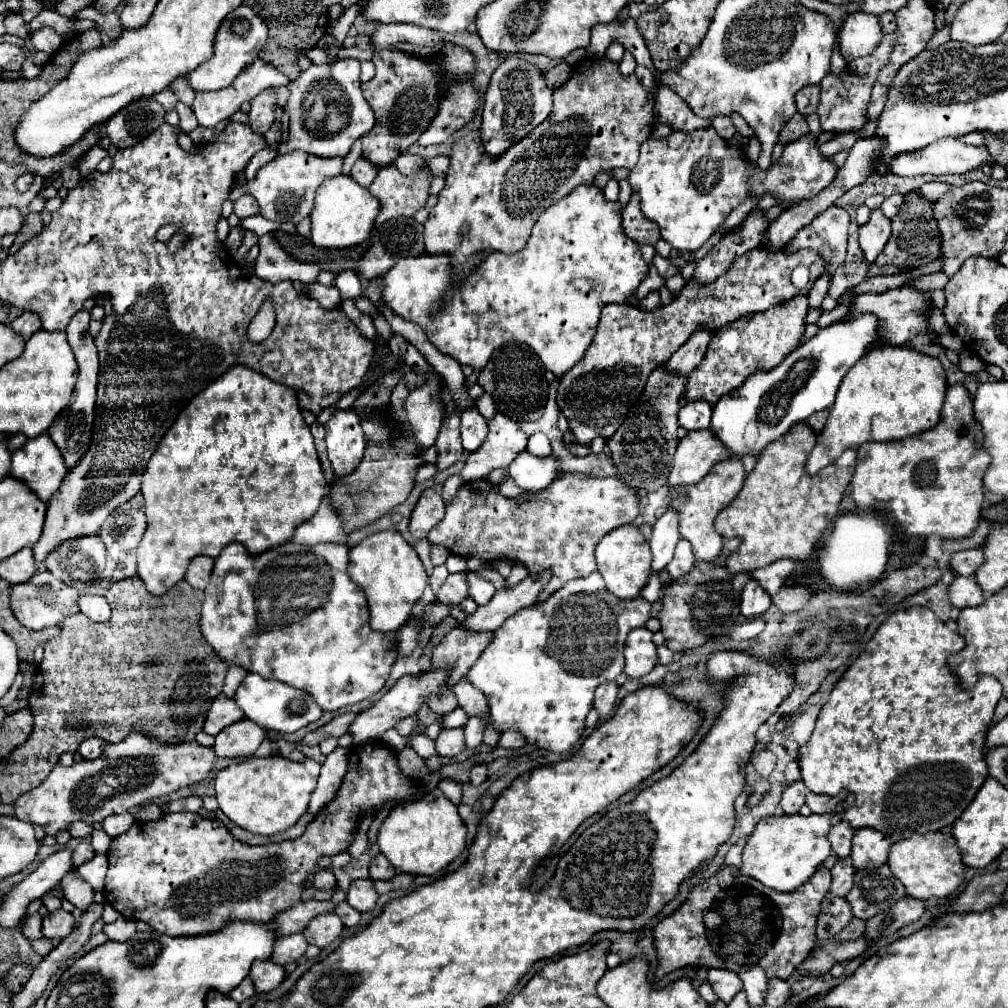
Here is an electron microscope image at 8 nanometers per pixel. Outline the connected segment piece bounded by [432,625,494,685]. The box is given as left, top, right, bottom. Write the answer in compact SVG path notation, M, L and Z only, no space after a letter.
M462 625L452 629L432 653L432 667L446 667L452 671L448 685L456 685L476 663L480 651L492 643L492 631L468 631Z

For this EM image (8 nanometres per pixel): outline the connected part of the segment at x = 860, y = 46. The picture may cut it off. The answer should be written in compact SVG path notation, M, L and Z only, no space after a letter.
M856 11L850 13L840 29L840 49L846 61L866 57L880 45L882 25L878 15Z

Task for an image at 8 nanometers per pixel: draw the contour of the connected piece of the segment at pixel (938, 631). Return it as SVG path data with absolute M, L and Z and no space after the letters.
M914 605L910 609L902 609L892 613L874 633L874 637L868 641L864 653L846 669L846 673L840 677L840 681L836 683L836 687L832 689L828 701L824 703L824 707L820 709L820 715L816 719L816 727L814 733L810 737L810 741L800 749L800 771L802 771L802 781L804 785L812 791L812 793L824 793L824 795L838 795L840 789L848 789L852 793L856 793L856 805L854 811L846 811L844 819L854 827L872 827L878 829L886 835L890 835L894 841L906 839L912 833L928 833L928 831L940 831L948 825L952 825L962 811L972 803L976 791L982 787L984 779L988 777L988 769L986 769L986 761L984 761L984 735L992 723L992 715L994 715L994 707L996 703L1002 699L1002 687L996 679L992 677L980 677L978 683L972 689L962 689L958 683L958 677L950 671L948 665L948 655L950 653L960 653L966 647L964 637L958 631L952 631L946 627L944 621L940 621L934 611L930 611L928 607L920 607Z

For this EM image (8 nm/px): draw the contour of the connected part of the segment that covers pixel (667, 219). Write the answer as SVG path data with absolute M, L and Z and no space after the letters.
M706 127L690 133L674 131L664 139L656 139L656 137L646 139L640 147L640 159L636 167L630 171L628 181L632 185L632 191L636 191L642 199L642 213L654 223L658 223L662 239L668 241L678 251L696 251L724 225L732 209L742 205L746 199L750 197L762 199L768 193L778 201L778 205L794 207L800 201L814 199L824 187L828 187L836 177L836 171L838 171L836 163L820 153L818 137L812 133L806 133L800 139L790 141L784 147L784 153L778 159L778 163L770 163L768 169L760 169L756 163L748 159L744 149L730 147L714 131L714 127Z

